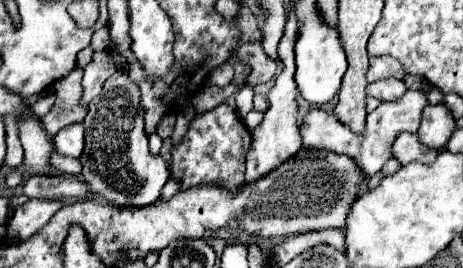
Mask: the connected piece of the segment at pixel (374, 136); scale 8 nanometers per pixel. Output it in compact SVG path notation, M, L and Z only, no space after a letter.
M407 90L399 100L393 100L393 102L381 102L373 112L367 114L365 134L355 134L349 126L339 122L337 116L327 114L321 108L311 110L301 124L303 148L321 148L321 150L347 154L353 160L357 160L357 164L365 168L369 176L373 176L391 158L391 146L395 138L403 132L411 132L411 134L417 132L421 122L421 112L425 106L427 106L427 98L423 92L417 92L417 90Z

